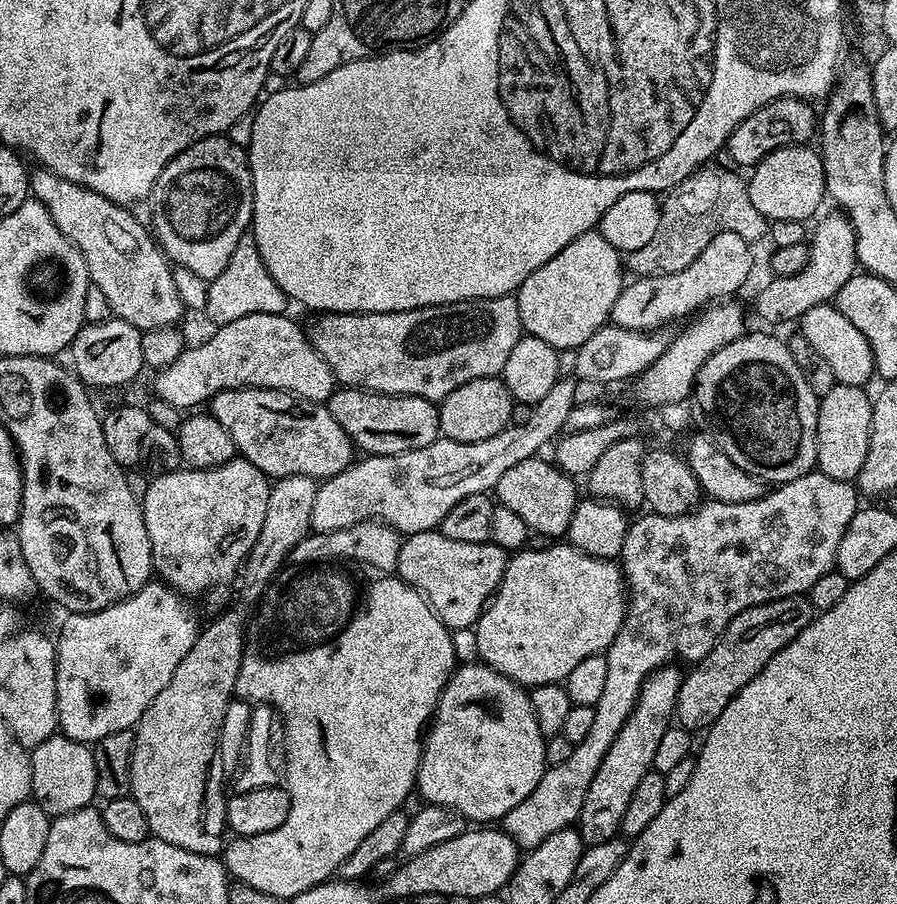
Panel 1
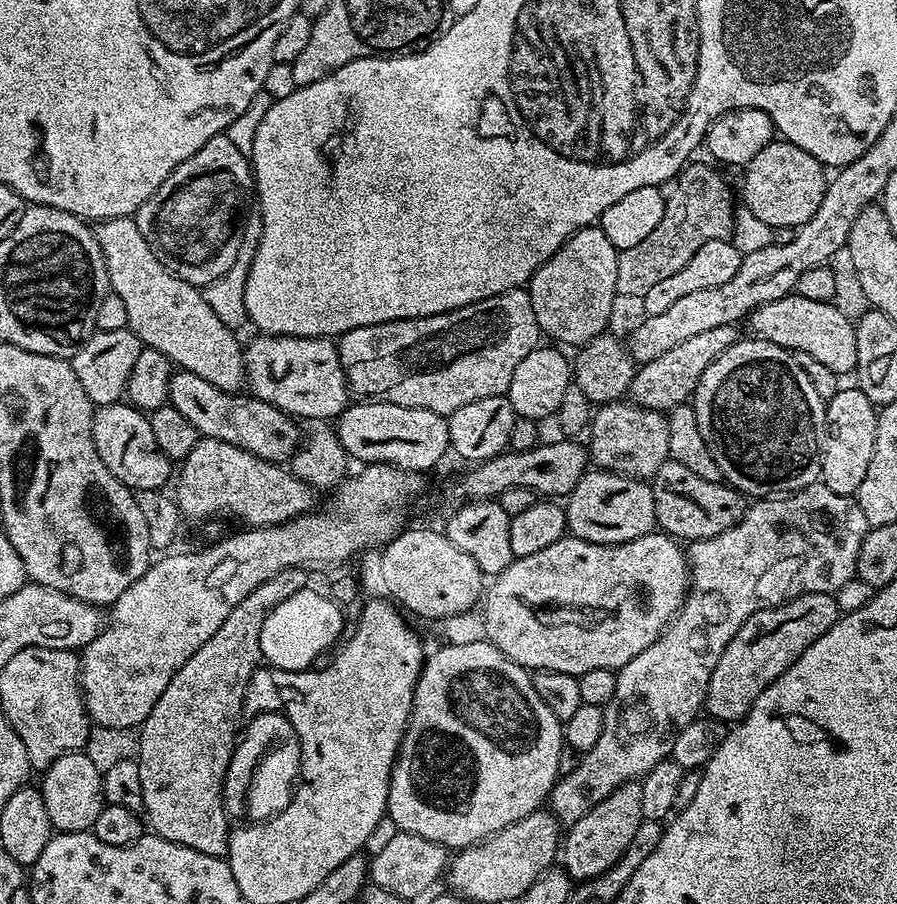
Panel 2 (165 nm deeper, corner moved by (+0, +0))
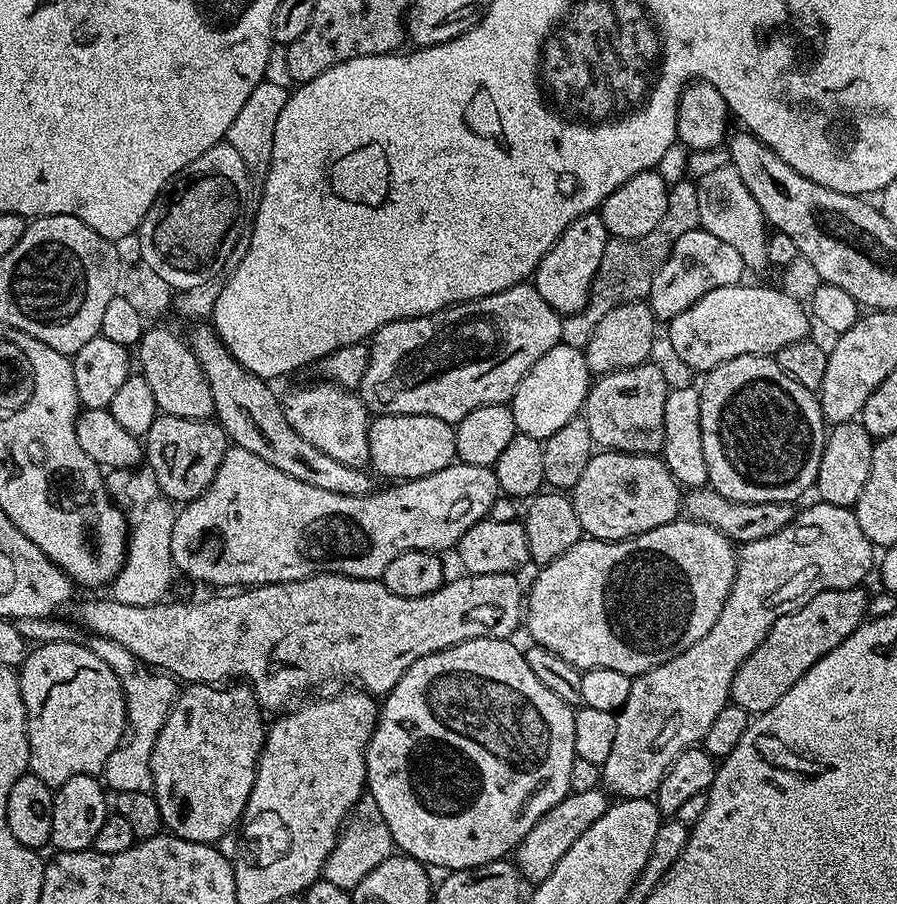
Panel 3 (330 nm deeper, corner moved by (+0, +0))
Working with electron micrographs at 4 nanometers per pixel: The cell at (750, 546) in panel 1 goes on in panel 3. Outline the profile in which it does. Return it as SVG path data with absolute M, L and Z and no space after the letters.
M815 502L809 508L801 507L796 519L787 524L778 534L770 534L770 538L758 538L758 542L741 544L736 557L736 577L734 586L726 598L726 606L722 606L722 614L718 614L718 622L710 626L710 634L706 638L698 638L690 650L682 650L670 662L662 662L662 666L654 666L654 670L643 672L635 677L630 686L630 698L616 713L618 730L614 737L614 747L602 766L602 784L613 797L625 800L647 800L655 797L658 786L666 774L666 770L682 754L682 750L697 747L703 741L706 730L718 718L719 712L730 702L734 674L738 674L738 666L766 638L770 626L778 618L798 610L810 598L828 588L854 588L863 585L868 571L873 571L874 546L862 534L862 526L858 526L858 518L852 508L843 508L823 502Z

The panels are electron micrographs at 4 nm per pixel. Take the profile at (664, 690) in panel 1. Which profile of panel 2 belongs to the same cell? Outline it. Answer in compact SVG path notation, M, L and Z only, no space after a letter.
M629 782L618 786L590 814L578 818L566 832L562 840L562 867L573 881L589 880L614 866L618 858L630 846L638 826L645 820L642 814L642 790L639 783Z

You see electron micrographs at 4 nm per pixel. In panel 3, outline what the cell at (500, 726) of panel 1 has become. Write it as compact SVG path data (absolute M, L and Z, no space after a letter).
M483 636L477 640L464 640L453 648L444 648L440 652L430 654L426 658L418 658L402 678L383 697L378 708L376 729L368 743L366 758L366 792L374 803L375 811L382 814L386 826L392 835L393 845L403 855L412 856L418 863L431 866L433 869L455 870L457 868L473 868L489 864L492 860L505 859L534 830L534 822L546 815L551 808L558 806L562 798L570 791L570 766L574 766L576 751L574 750L574 718L573 705L562 702L558 694L546 690L538 678L534 678L534 670L526 666L523 651L512 645L511 639L494 640L491 636Z

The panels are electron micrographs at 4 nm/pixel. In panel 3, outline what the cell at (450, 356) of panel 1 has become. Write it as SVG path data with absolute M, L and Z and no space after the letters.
M525 282L486 298L453 304L429 316L384 324L371 337L369 364L358 387L359 398L369 413L376 416L433 416L455 426L470 410L478 410L478 406L511 401L518 382L522 382L530 366L534 366L546 350L560 343L561 319L560 313L548 305L535 286Z

